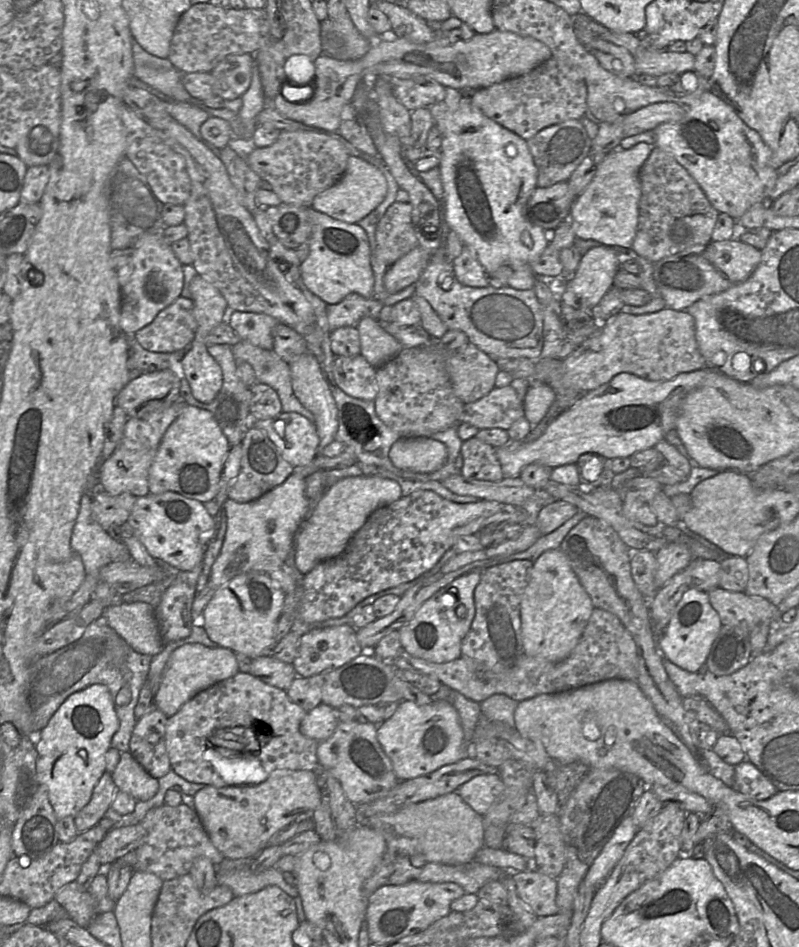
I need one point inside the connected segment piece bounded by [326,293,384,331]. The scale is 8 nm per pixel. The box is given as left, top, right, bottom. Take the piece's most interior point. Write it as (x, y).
(353, 307)

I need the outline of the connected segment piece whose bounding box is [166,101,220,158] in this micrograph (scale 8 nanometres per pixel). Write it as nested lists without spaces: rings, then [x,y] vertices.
[[[167,101],[166,111],[220,158],[220,150],[207,142],[201,134],[201,126],[210,118],[210,114],[202,105]]]

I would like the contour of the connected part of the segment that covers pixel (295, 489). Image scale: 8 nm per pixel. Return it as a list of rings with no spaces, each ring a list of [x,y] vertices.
[[[293,472],[283,483],[254,501],[240,503],[228,497],[224,502],[223,511],[227,516],[227,531],[224,543],[218,558],[212,566],[206,586],[194,596],[192,618],[201,616],[205,606],[212,599],[215,592],[235,576],[247,572],[270,574],[285,563],[289,553],[294,550],[295,536],[310,511],[310,502],[305,494],[305,477]]]

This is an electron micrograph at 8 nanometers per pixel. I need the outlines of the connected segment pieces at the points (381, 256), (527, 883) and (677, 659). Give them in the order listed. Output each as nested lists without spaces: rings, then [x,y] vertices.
[[[409,201],[395,202],[386,210],[376,228],[375,258],[379,264],[389,268],[418,246],[411,214]]]
[[[539,870],[520,872],[513,875],[516,890],[521,900],[538,917],[552,916],[559,913],[556,904],[557,879]]]
[[[688,588],[674,608],[665,631],[658,638],[659,652],[679,668],[698,672],[705,668],[711,646],[722,626],[718,613],[710,603],[708,592]]]

